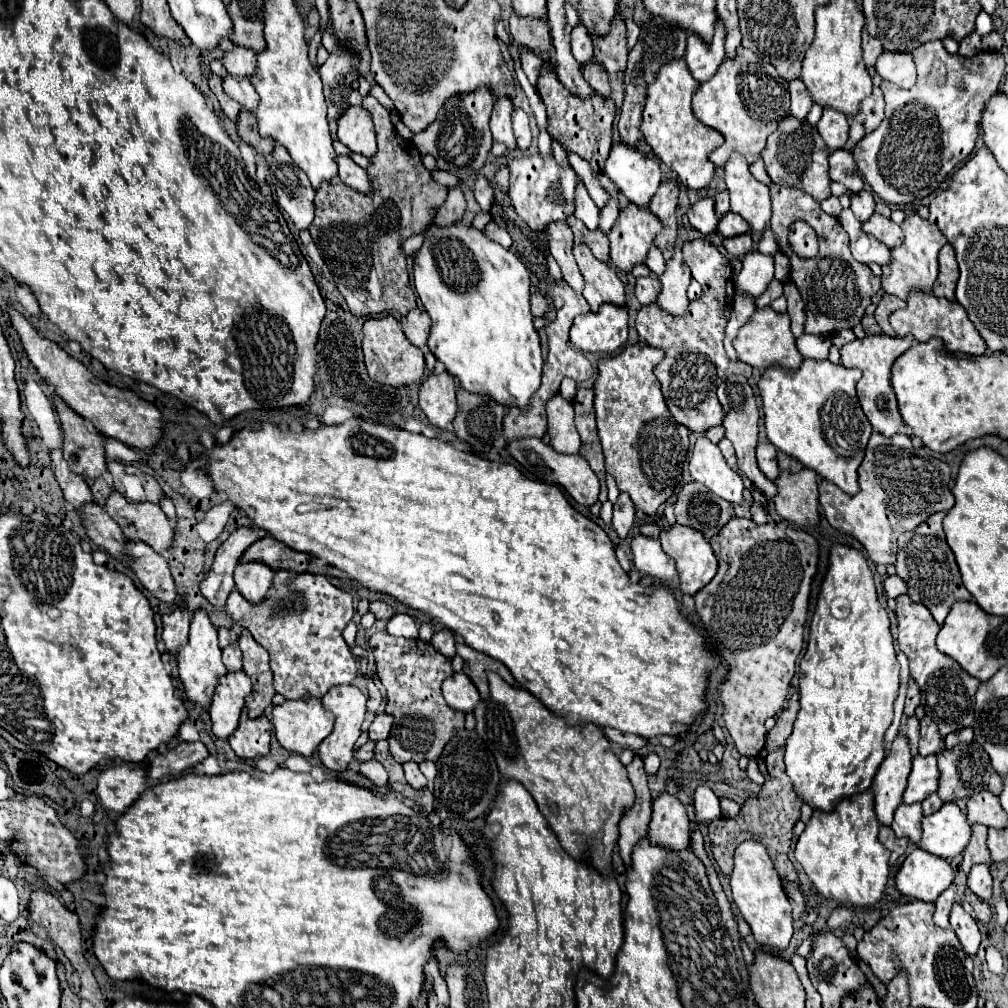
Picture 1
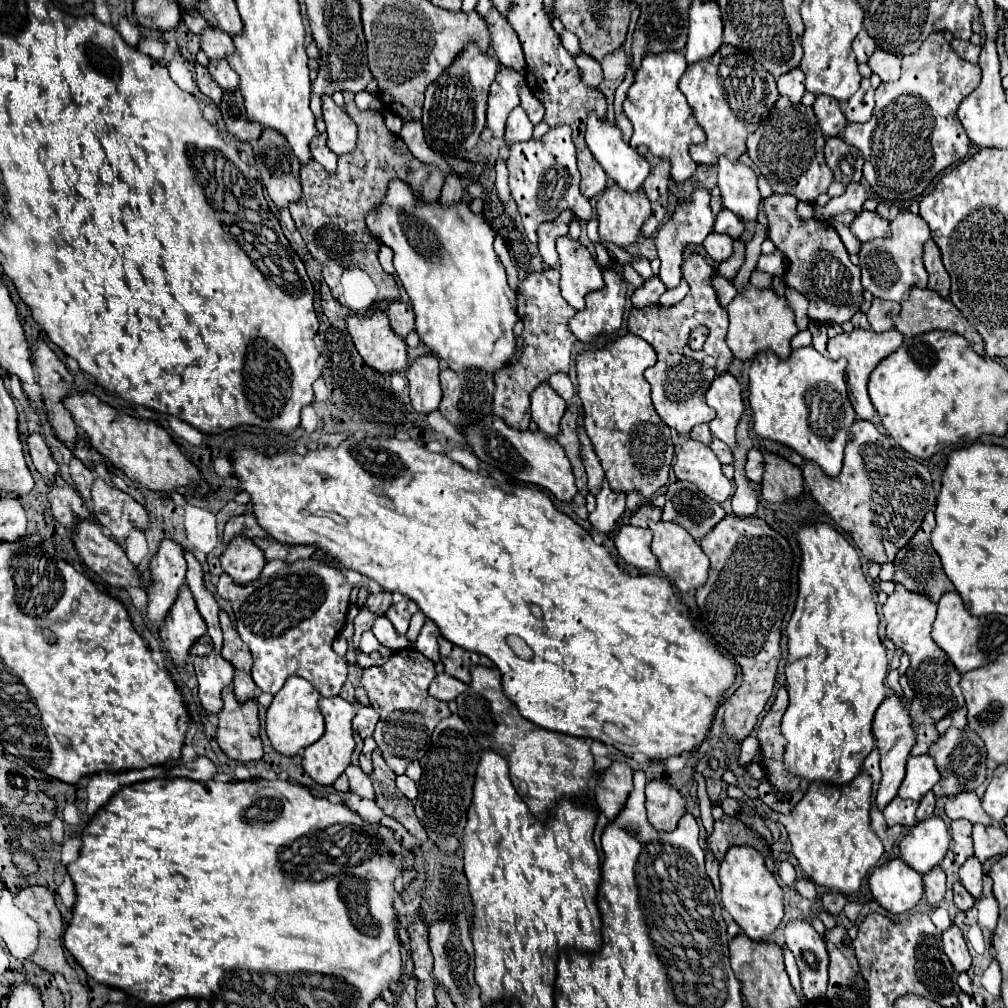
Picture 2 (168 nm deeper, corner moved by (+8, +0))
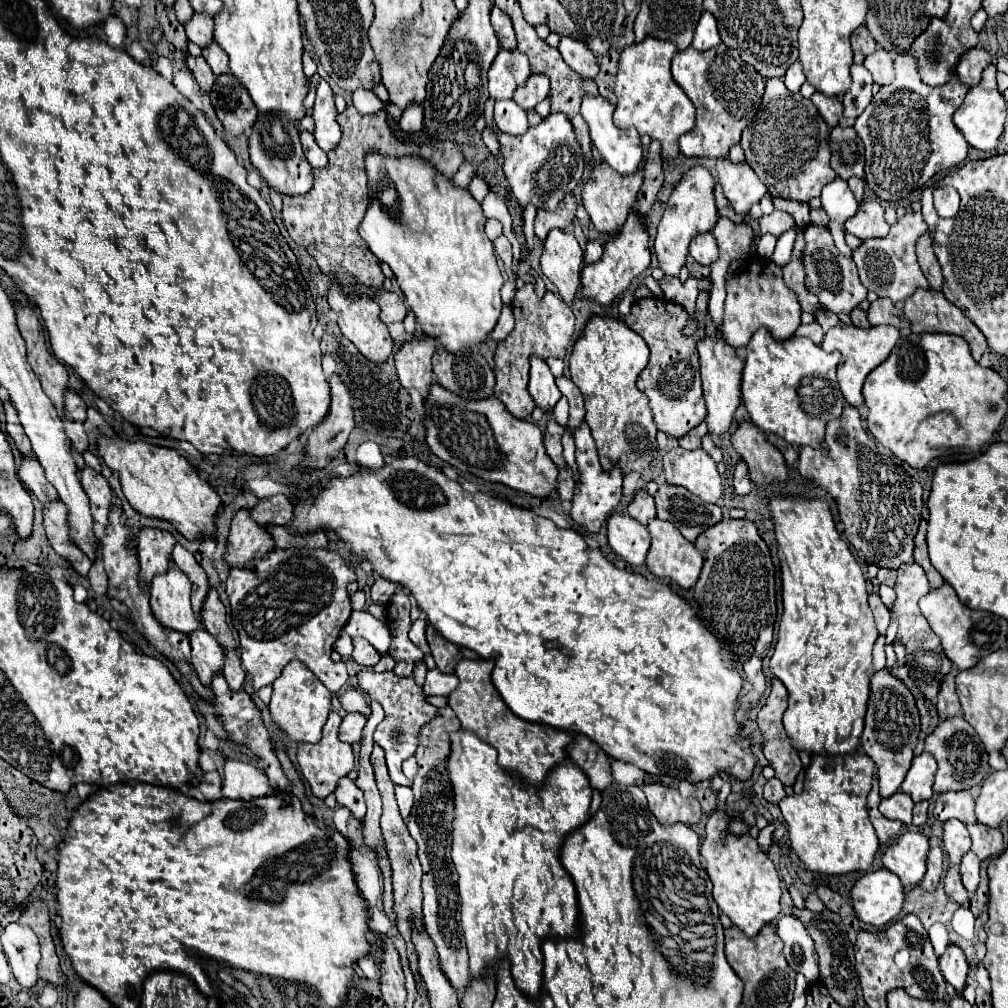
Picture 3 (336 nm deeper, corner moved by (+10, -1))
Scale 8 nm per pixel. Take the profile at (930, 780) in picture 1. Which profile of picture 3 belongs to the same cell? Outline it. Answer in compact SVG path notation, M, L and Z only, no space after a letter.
M922 753L922 755L914 757L912 767L910 767L900 789L904 793L908 793L914 803L930 799L934 775L936 775L936 759L930 753Z

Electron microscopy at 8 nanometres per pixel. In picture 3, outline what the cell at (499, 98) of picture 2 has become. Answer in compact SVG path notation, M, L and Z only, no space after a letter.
M500 51L488 71L488 91L494 101L512 99L514 91L530 77L528 57L516 51Z

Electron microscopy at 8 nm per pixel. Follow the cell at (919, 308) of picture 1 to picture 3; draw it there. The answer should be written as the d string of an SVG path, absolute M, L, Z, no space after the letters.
M916 289L912 293L910 299L904 299L900 303L902 311L904 311L904 317L910 321L912 325L912 333L952 333L952 335L960 335L968 341L968 345L972 347L972 357L976 361L980 361L982 353L986 351L986 339L982 335L982 331L966 321L968 317L954 305L950 305L950 301L946 301L946 297L940 293L940 291L930 291L930 289Z

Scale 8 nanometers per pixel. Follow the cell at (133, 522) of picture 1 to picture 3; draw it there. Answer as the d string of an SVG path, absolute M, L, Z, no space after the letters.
M88 465L80 473L80 481L82 481L82 487L84 487L88 499L90 499L90 511L92 511L94 521L100 523L102 527L106 527L110 523L108 517L114 507L112 487L108 485L108 481L100 473L96 473Z

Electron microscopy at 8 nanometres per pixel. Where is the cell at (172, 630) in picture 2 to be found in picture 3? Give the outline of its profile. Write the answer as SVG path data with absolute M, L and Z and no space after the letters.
M174 563L168 573L154 577L150 583L150 607L166 629L190 635L200 627L190 609L190 581Z

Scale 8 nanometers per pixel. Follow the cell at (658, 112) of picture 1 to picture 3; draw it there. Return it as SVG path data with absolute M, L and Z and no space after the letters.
M654 37L642 43L630 45L620 55L620 71L616 79L616 111L614 125L620 129L634 127L640 135L648 135L662 143L662 157L672 161L678 159L678 137L692 131L696 123L696 109L684 91L672 81L670 61L676 55L676 45L670 41L658 41Z

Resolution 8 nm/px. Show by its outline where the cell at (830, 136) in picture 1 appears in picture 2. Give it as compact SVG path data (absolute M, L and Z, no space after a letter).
M816 96L816 102L812 104L812 108L816 112L818 124L820 124L820 128L822 128L826 138L842 134L842 130L846 128L848 120L840 110L840 102L838 100L828 98L828 96Z

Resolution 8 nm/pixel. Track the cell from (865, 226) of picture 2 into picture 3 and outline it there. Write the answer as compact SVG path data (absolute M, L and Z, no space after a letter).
M862 201L856 215L852 215L844 225L846 233L852 233L862 241L870 237L886 237L890 229L890 225L884 221L884 209L878 201Z

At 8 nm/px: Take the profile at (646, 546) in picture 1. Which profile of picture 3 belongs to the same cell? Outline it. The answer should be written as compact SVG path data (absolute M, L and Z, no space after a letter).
M612 513L608 519L608 543L628 565L642 567L650 549L650 533L630 515Z

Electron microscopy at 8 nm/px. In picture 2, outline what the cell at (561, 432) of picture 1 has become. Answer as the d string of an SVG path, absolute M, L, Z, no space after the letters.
M548 382L536 386L530 400L532 420L538 424L542 432L546 432L548 436L556 436L556 432L560 432L560 418L564 416L566 402L552 390Z

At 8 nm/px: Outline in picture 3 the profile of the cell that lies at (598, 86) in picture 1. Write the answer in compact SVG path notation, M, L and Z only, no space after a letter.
M562 37L560 45L558 45L558 51L562 53L564 61L574 71L578 71L578 75L582 75L586 79L594 79L598 75L596 57L592 55L592 51L584 43L580 43L580 41L572 39L572 37Z

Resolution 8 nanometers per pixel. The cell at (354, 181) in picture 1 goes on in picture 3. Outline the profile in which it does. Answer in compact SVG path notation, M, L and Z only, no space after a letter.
M302 131L300 141L302 141L302 147L304 147L304 155L306 155L306 159L312 167L326 167L328 165L328 155L318 147L312 133Z

